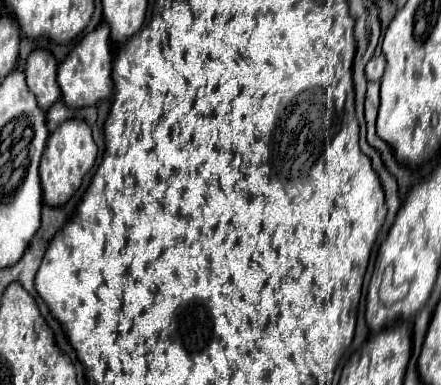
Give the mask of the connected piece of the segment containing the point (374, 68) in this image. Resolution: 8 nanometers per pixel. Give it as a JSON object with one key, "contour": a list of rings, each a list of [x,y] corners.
{"contour":[[[383,55],[373,57],[365,67],[365,75],[367,75],[369,81],[381,81],[383,71],[385,71],[385,57]]]}

